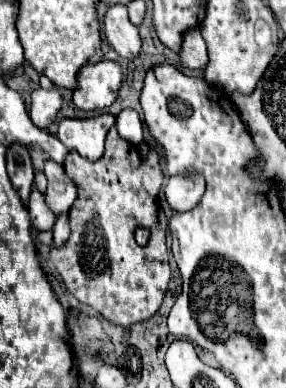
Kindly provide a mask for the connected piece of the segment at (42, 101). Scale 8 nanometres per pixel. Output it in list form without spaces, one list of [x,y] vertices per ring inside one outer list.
[[[54,86],[52,90],[34,90],[32,92],[32,104],[30,104],[30,118],[38,128],[48,128],[56,114],[62,108],[62,94]]]

